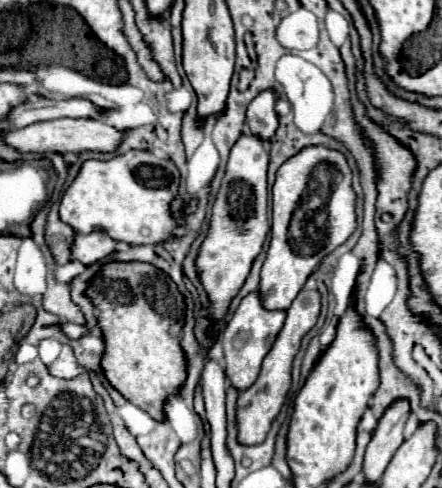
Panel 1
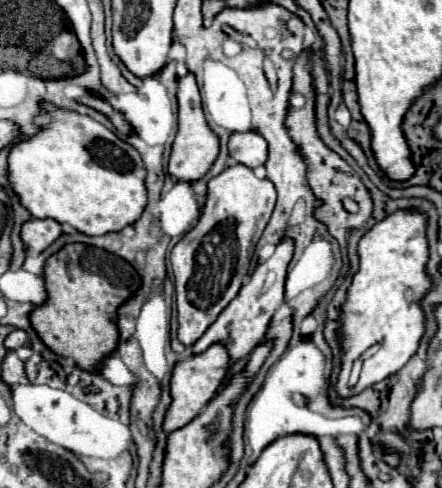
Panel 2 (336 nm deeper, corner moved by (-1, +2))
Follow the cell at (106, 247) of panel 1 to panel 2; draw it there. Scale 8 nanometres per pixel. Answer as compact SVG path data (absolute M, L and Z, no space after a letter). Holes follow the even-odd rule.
M31 218L21 226L21 240L27 250L43 252L49 244L53 244L63 234L61 226L55 220L39 220Z

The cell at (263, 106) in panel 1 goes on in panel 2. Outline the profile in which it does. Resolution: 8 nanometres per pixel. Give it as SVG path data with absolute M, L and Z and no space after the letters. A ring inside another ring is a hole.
M255 130L231 134L229 156L239 164L247 164L249 168L263 166L267 160L267 142Z

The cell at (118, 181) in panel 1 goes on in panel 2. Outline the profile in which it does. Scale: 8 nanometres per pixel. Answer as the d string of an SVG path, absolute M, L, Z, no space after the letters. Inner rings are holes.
M39 102L39 108L51 122L43 124L37 134L13 144L7 156L7 180L19 204L27 208L33 218L53 218L89 236L119 232L133 224L147 204L145 166L139 152L89 116L59 108L51 102Z

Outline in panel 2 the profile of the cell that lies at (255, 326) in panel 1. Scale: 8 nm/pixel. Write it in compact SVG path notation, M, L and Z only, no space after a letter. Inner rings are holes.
M213 344L203 354L191 354L185 360L179 360L171 374L171 384L169 384L171 406L163 420L163 432L169 434L169 432L189 424L201 412L201 408L205 408L209 404L209 400L215 396L215 392L219 390L219 386L225 380L225 374L229 372L229 366L231 366L231 360L227 356L225 346L221 346L221 344Z

